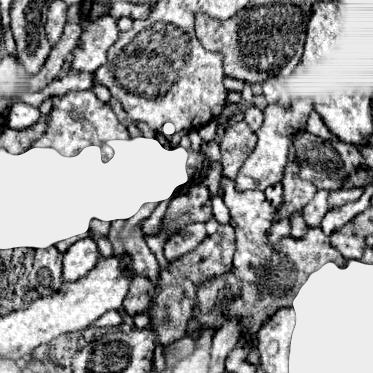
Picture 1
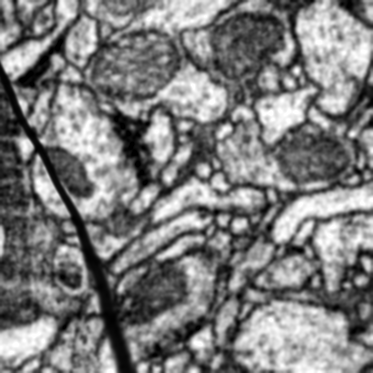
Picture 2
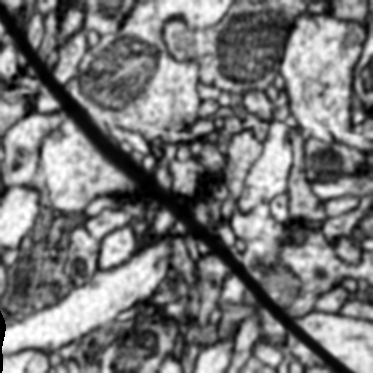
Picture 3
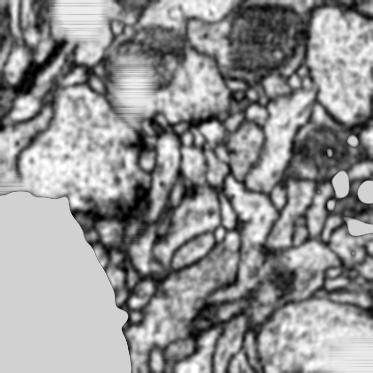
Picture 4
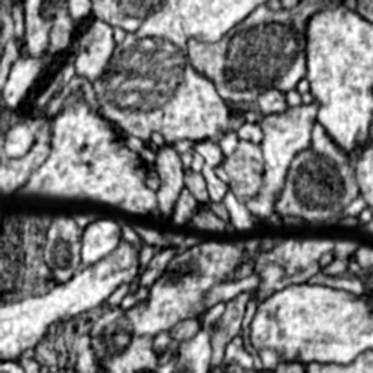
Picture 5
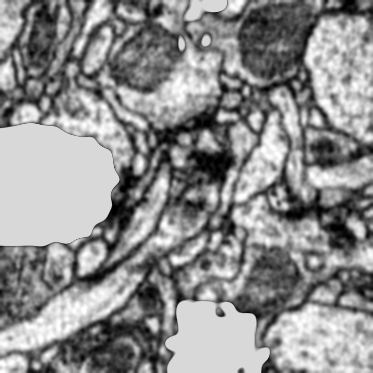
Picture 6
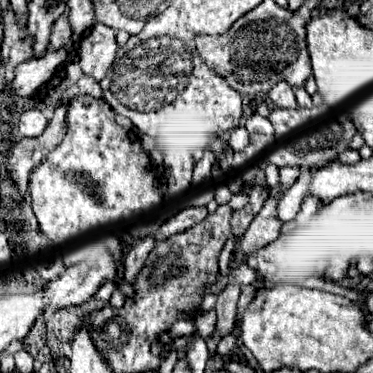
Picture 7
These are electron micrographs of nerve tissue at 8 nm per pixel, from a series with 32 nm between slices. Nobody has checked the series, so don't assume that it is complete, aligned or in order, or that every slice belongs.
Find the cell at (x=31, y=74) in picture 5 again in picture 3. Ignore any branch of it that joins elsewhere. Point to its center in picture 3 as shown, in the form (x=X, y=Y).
(x=8, y=68)

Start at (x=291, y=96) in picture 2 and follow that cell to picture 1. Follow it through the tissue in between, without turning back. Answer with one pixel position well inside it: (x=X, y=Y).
(x=262, y=169)

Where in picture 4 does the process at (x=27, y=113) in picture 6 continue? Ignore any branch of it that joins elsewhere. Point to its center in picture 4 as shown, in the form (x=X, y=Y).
(x=24, y=107)

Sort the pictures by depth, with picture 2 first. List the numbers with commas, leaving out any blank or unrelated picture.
2, 7, 5, 4, 1, 3, 6

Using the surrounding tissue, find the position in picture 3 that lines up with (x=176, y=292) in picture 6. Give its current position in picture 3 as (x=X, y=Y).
(x=203, y=280)

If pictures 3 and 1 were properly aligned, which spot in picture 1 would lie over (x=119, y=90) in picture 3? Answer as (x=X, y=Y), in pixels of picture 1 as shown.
(x=154, y=77)

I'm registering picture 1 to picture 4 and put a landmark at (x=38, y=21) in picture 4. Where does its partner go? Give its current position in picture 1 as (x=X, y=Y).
(x=30, y=26)

